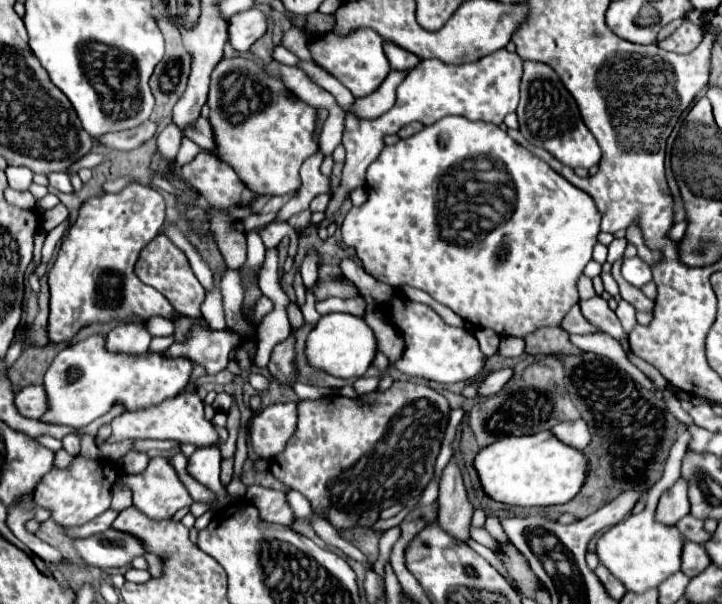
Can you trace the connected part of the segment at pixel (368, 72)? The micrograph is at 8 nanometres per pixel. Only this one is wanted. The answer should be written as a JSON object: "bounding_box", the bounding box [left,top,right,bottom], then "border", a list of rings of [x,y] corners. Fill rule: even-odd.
{"bounding_box":[309,29,391,97],"border":[[[361,29],[355,31],[349,37],[337,37],[333,33],[325,33],[319,39],[315,39],[309,49],[313,59],[325,67],[331,75],[335,75],[337,79],[341,79],[341,83],[355,95],[355,97],[367,97],[369,93],[373,93],[383,79],[389,75],[391,67],[385,59],[383,47],[381,47],[381,37],[375,31],[369,29]]]}

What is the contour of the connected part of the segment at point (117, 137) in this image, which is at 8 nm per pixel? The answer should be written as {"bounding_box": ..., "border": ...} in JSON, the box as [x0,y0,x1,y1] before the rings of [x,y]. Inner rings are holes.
{"bounding_box":[97,121,157,151],"border":[[[145,121],[143,125],[139,125],[131,131],[105,133],[105,135],[97,137],[97,143],[101,143],[107,149],[115,149],[115,151],[131,151],[131,149],[143,145],[145,141],[153,139],[155,131],[157,131],[157,125],[153,121]]]}

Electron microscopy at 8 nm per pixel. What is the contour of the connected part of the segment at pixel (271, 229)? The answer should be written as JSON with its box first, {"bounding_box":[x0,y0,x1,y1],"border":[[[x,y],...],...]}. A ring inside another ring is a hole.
{"bounding_box":[260,223,293,249],"border":[[[289,223],[268,224],[265,229],[260,231],[265,249],[275,249],[275,247],[279,245],[279,241],[281,241],[287,233],[293,233],[293,229],[289,227]]]}

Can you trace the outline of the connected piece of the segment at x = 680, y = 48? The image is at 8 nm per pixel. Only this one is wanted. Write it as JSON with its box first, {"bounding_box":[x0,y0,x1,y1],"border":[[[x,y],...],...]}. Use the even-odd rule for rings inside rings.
{"bounding_box":[659,19,703,55],"border":[[[685,19],[683,25],[669,39],[665,39],[665,41],[659,43],[659,47],[665,49],[665,51],[687,55],[687,53],[691,53],[691,51],[697,49],[697,45],[701,43],[701,39],[703,39],[701,27],[695,25],[693,21]]]}

